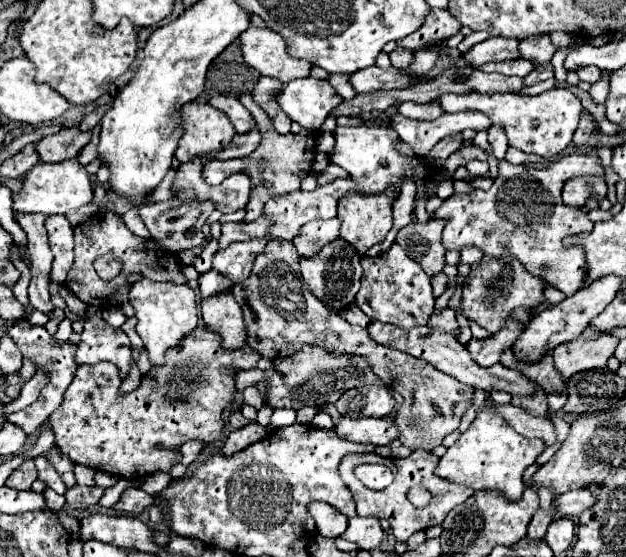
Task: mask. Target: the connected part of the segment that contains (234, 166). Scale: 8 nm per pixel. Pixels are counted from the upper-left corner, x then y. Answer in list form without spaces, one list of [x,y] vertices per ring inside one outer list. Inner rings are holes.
[[[240,94],[240,102],[248,108],[248,112],[254,116],[258,130],[262,132],[262,142],[260,146],[242,160],[210,160],[204,164],[204,180],[210,185],[218,185],[235,173],[244,173],[250,176],[252,185],[252,194],[250,194],[250,202],[246,204],[246,222],[252,222],[256,218],[260,218],[264,214],[264,204],[274,198],[274,196],[284,196],[290,192],[300,190],[302,180],[310,174],[312,168],[312,160],[316,154],[316,136],[308,130],[302,130],[302,134],[278,134],[272,126],[270,116],[254,102],[252,94]]]

